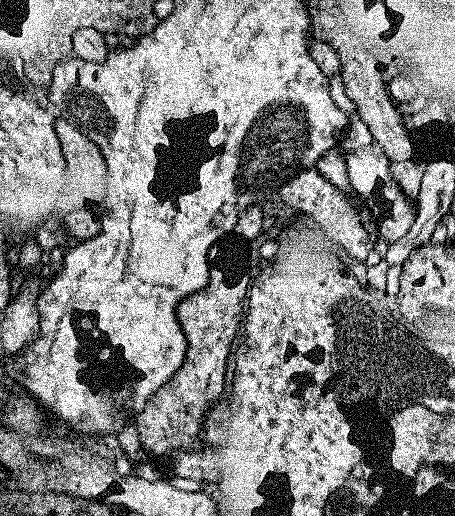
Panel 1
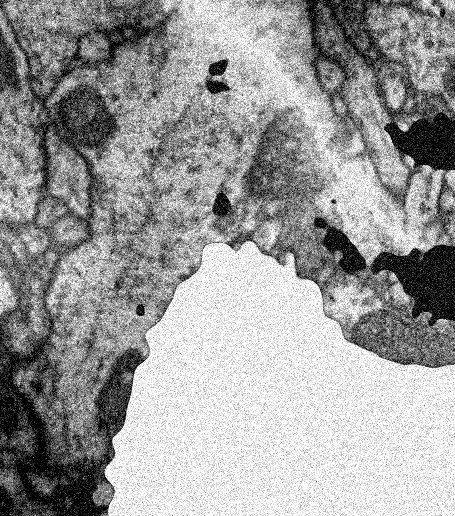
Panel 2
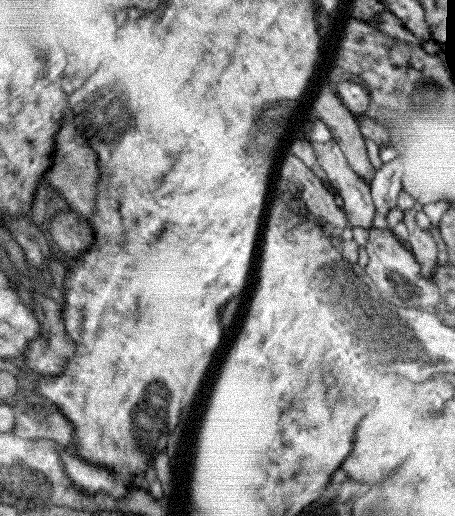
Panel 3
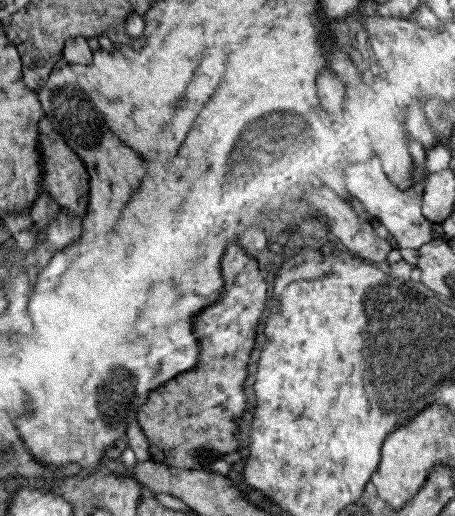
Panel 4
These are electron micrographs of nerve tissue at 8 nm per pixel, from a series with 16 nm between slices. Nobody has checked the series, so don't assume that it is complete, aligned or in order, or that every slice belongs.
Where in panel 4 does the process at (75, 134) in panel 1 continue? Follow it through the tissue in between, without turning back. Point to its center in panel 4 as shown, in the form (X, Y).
(64, 176)

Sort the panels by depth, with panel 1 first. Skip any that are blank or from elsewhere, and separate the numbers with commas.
1, 2, 3, 4

